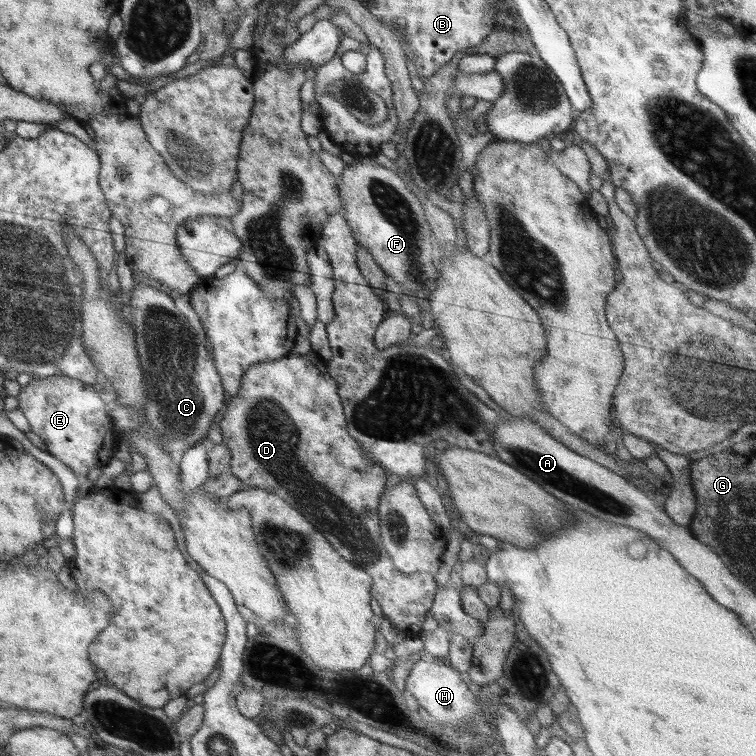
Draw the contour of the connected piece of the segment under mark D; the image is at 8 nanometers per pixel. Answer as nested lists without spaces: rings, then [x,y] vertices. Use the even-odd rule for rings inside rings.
[[[311,350],[307,354],[290,354],[248,367],[242,376],[240,391],[219,416],[222,443],[228,445],[231,452],[231,473],[249,487],[273,492],[304,515],[340,556],[372,577],[371,598],[378,601],[393,628],[411,631],[414,637],[420,637],[424,618],[438,590],[434,574],[400,572],[383,547],[377,511],[388,473],[348,434],[338,385],[328,375],[327,361]]]

